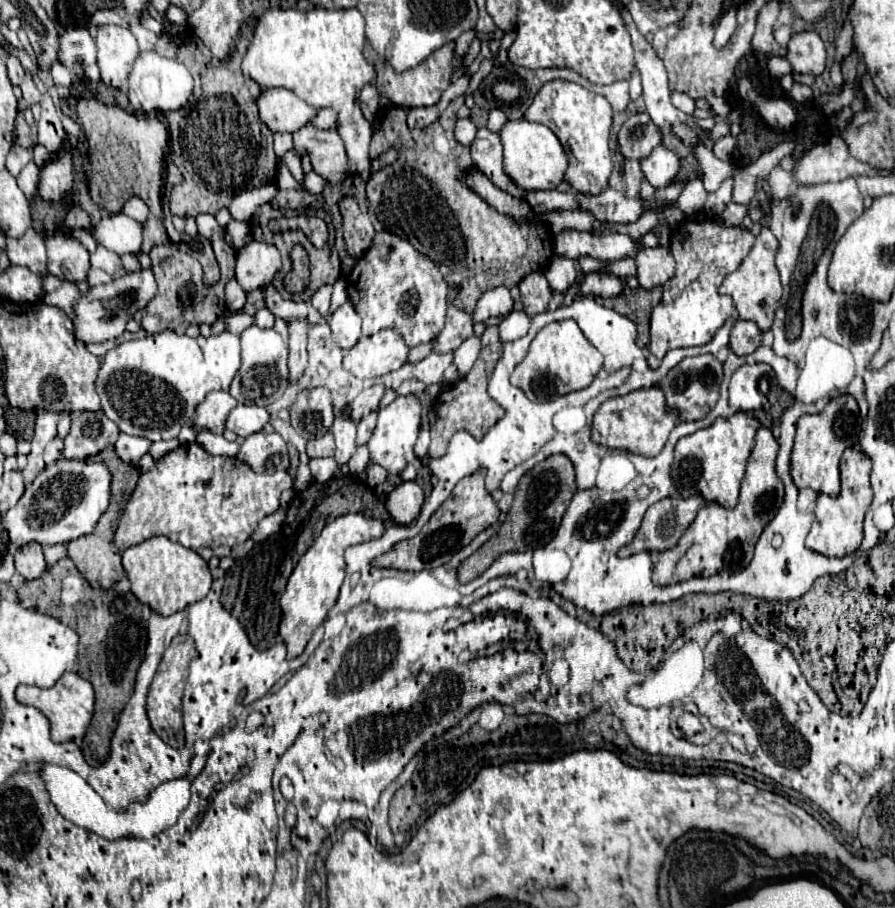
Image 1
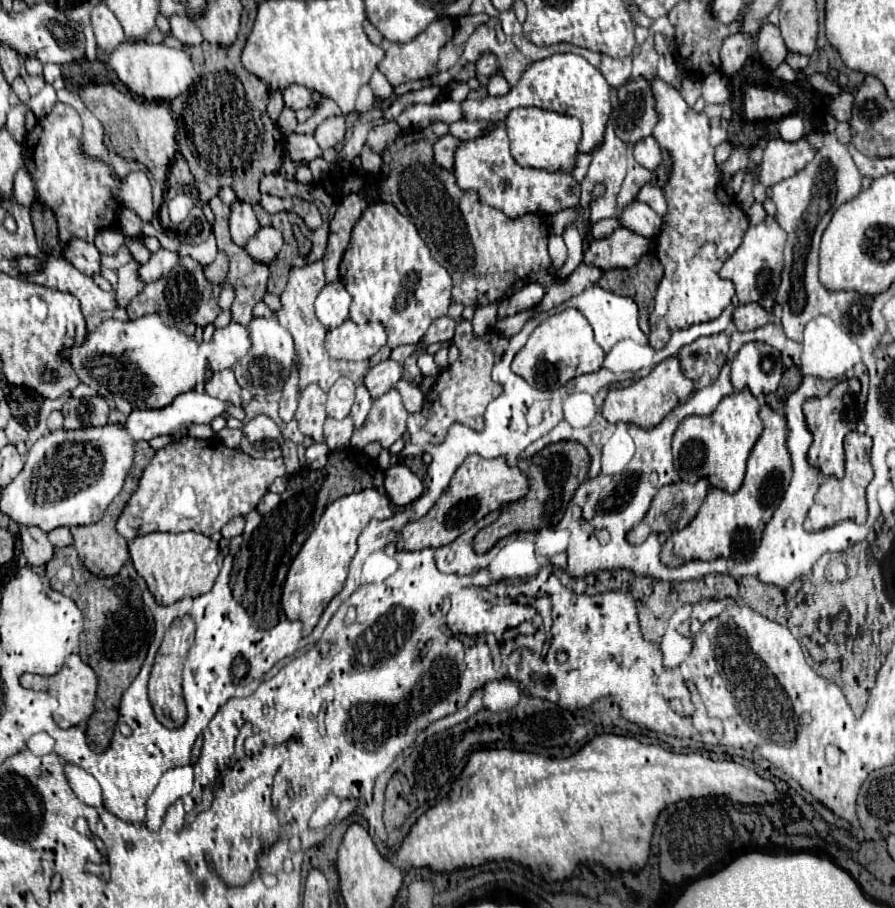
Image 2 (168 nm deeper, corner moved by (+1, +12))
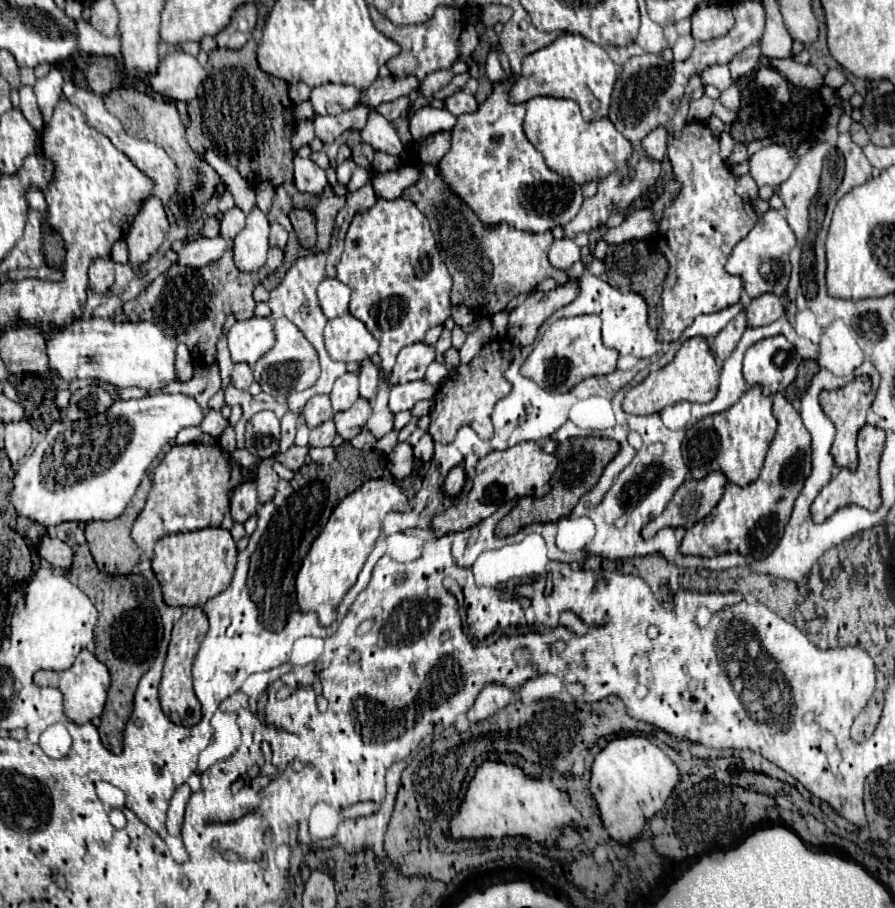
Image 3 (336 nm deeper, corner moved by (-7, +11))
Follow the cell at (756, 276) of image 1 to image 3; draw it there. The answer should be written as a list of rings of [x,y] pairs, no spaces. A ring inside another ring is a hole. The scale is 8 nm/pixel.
[[[770,208],[766,214],[760,216],[758,224],[748,232],[748,236],[742,238],[734,246],[734,250],[726,262],[726,272],[742,278],[744,290],[750,298],[756,298],[764,292],[772,292],[772,294],[782,296],[786,292],[788,278],[790,278],[788,254],[794,248],[794,244],[796,244],[796,236],[790,230],[786,218],[778,210]]]

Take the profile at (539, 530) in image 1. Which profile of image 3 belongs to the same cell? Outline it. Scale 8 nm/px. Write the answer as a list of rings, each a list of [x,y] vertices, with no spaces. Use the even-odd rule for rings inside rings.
[[[570,438],[570,440],[562,442],[556,452],[560,462],[552,476],[552,490],[542,498],[519,498],[511,512],[496,526],[496,536],[502,538],[502,536],[516,534],[522,526],[532,524],[532,522],[556,522],[560,518],[570,516],[570,512],[578,504],[580,496],[584,492],[592,490],[592,486],[596,486],[606,464],[618,454],[618,450],[620,450],[620,444],[610,438]],[[602,456],[604,456],[604,466],[602,466]],[[592,478],[594,478],[594,482],[592,482]]]

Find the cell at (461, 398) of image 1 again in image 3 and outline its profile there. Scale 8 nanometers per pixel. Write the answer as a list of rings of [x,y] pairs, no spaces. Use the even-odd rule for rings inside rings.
[[[490,340],[480,350],[478,356],[474,356],[468,364],[460,364],[456,372],[440,386],[438,394],[434,396],[434,410],[430,412],[432,416],[430,434],[434,442],[442,442],[442,444],[452,442],[460,426],[470,426],[484,440],[492,438],[494,430],[492,430],[490,414],[496,402],[512,390],[512,384],[504,378],[504,370],[508,362],[502,352],[504,352],[504,344],[498,340]]]

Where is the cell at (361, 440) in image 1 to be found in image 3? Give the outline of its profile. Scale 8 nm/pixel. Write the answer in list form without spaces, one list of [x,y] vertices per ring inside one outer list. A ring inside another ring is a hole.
[[[368,358],[360,362],[360,372],[358,372],[358,380],[360,380],[360,396],[366,400],[374,400],[376,398],[376,390],[378,390],[378,380],[380,378],[380,370],[378,366]]]

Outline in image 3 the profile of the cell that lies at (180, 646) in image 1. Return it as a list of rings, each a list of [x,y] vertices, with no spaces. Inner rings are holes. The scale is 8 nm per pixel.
[[[200,606],[184,608],[182,618],[178,620],[178,624],[172,630],[172,640],[168,646],[168,656],[166,656],[166,664],[164,664],[164,672],[162,672],[162,682],[160,682],[160,704],[162,704],[162,712],[174,724],[180,724],[180,726],[194,726],[202,718],[200,702],[192,690],[190,670],[192,670],[194,656],[196,656],[206,632],[208,632],[208,618]]]

